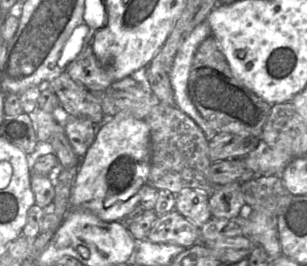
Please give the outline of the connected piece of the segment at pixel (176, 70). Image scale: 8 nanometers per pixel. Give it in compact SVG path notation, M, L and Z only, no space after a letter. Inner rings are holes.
M203 21L195 26L183 38L169 70L169 79L173 89L175 106L201 128L208 141L215 137L215 132L209 127L191 101L187 83L197 48L209 36L212 36L212 32L207 21Z

